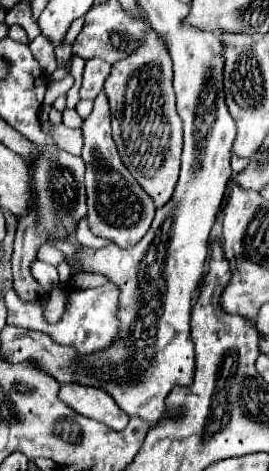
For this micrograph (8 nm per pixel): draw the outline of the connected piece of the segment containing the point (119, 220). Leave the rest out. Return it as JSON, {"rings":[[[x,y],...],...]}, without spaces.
{"rings":[[[105,92],[95,98],[93,112],[85,118],[83,124],[83,160],[85,160],[85,186],[87,186],[87,222],[89,230],[95,236],[109,238],[121,248],[135,246],[149,230],[151,220],[155,216],[155,208],[151,198],[143,192],[143,188],[135,182],[129,170],[123,166],[113,136],[111,136],[111,110]]]}

